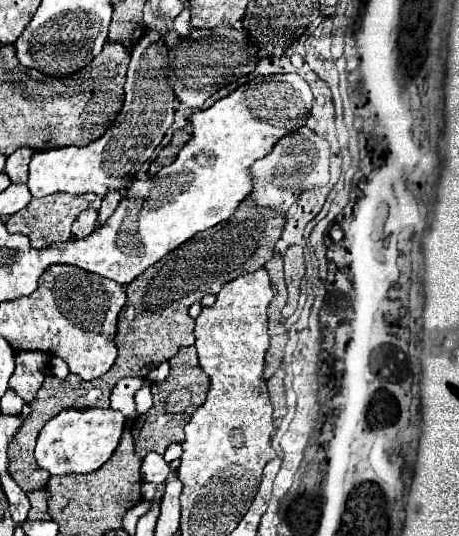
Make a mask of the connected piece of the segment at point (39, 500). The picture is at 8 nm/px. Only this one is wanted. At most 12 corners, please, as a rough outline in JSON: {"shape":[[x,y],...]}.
{"shape":[[48,490],[28,494],[32,510],[28,520],[50,520]]}

